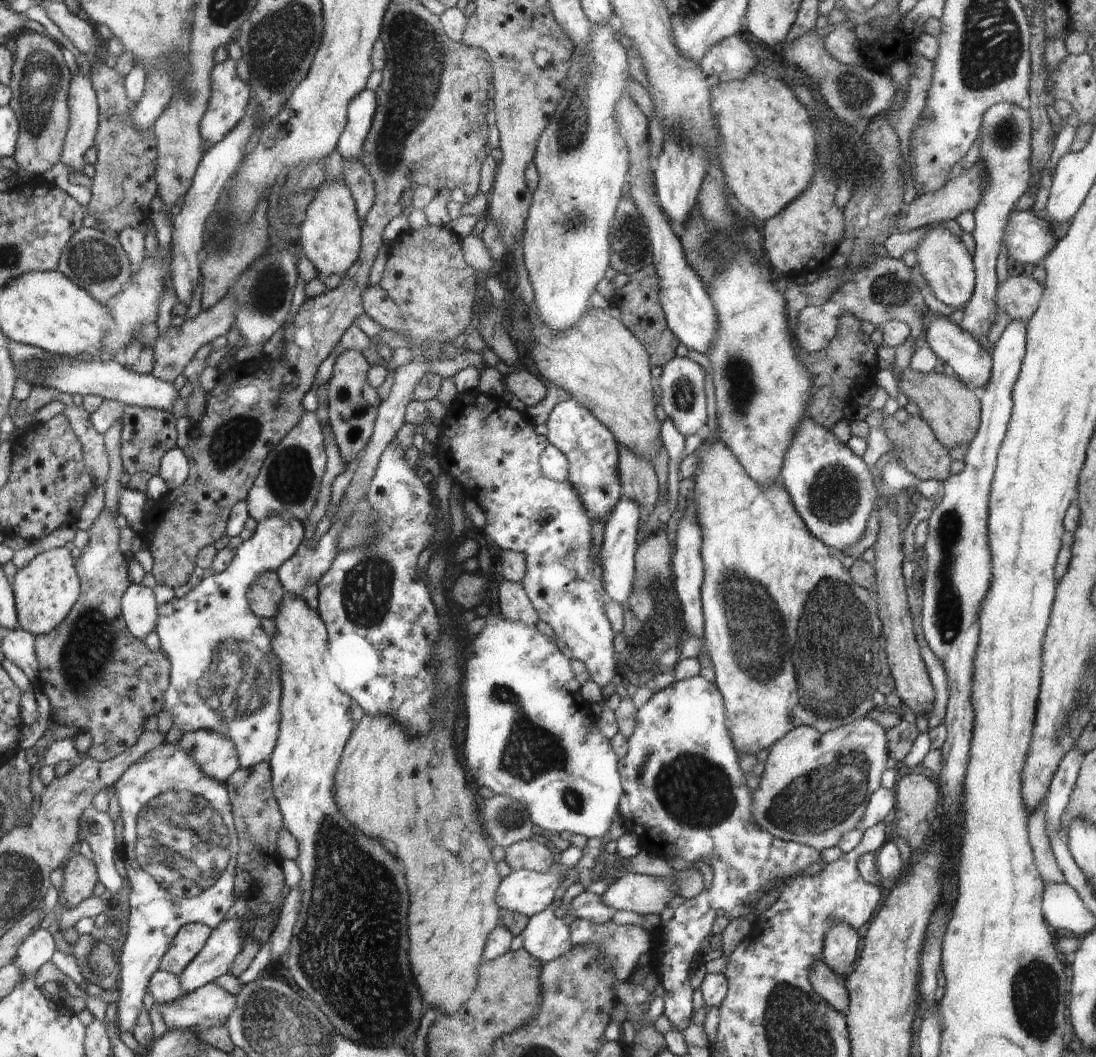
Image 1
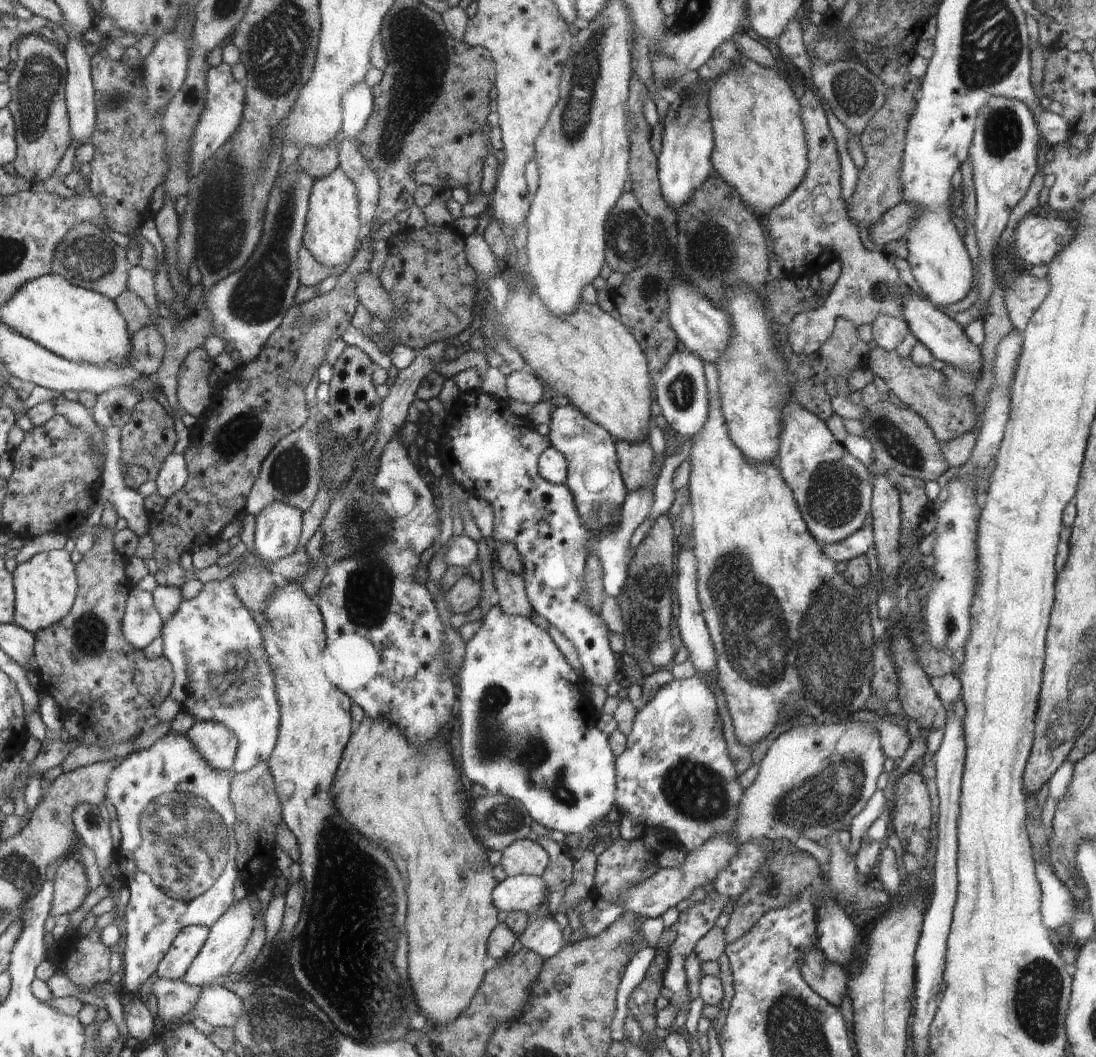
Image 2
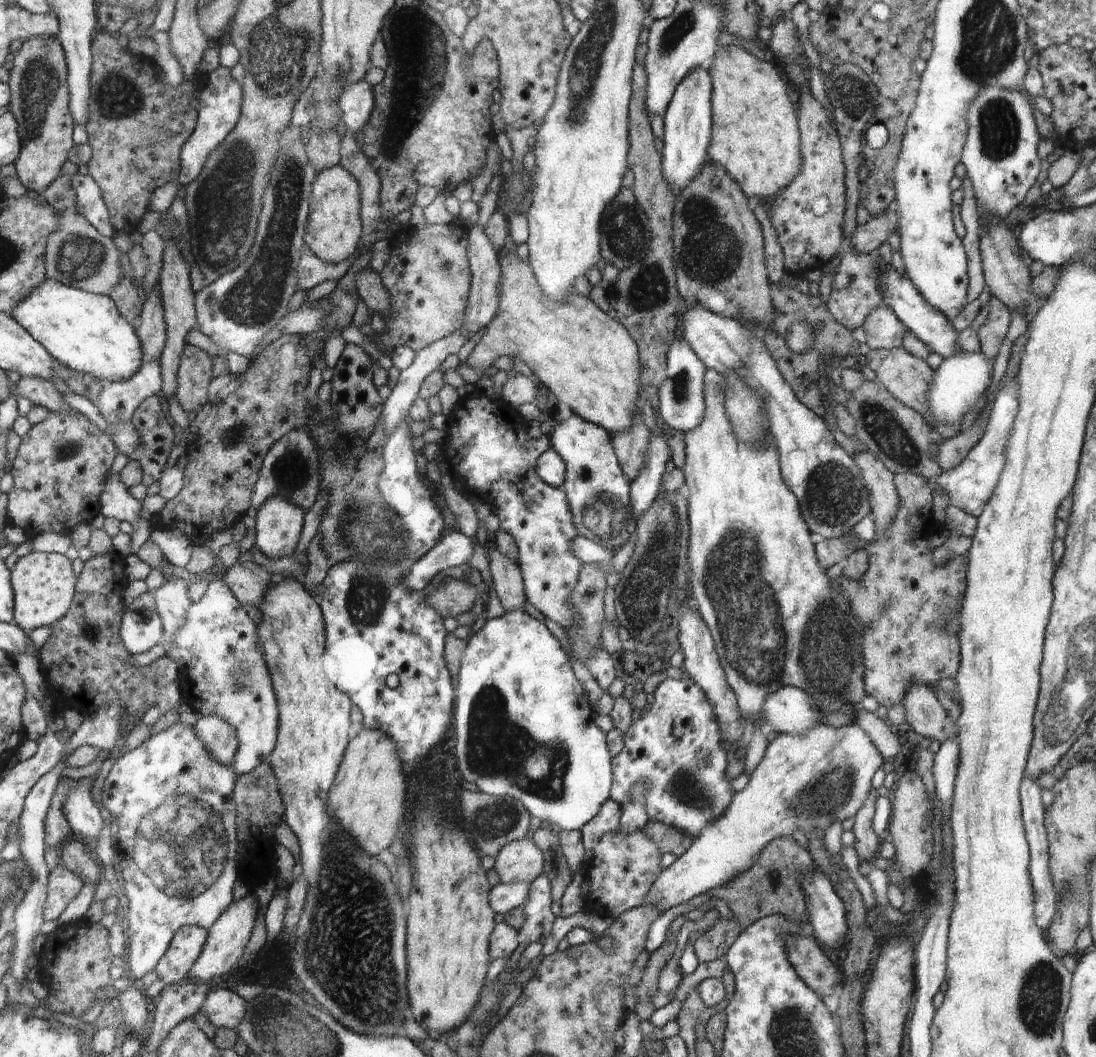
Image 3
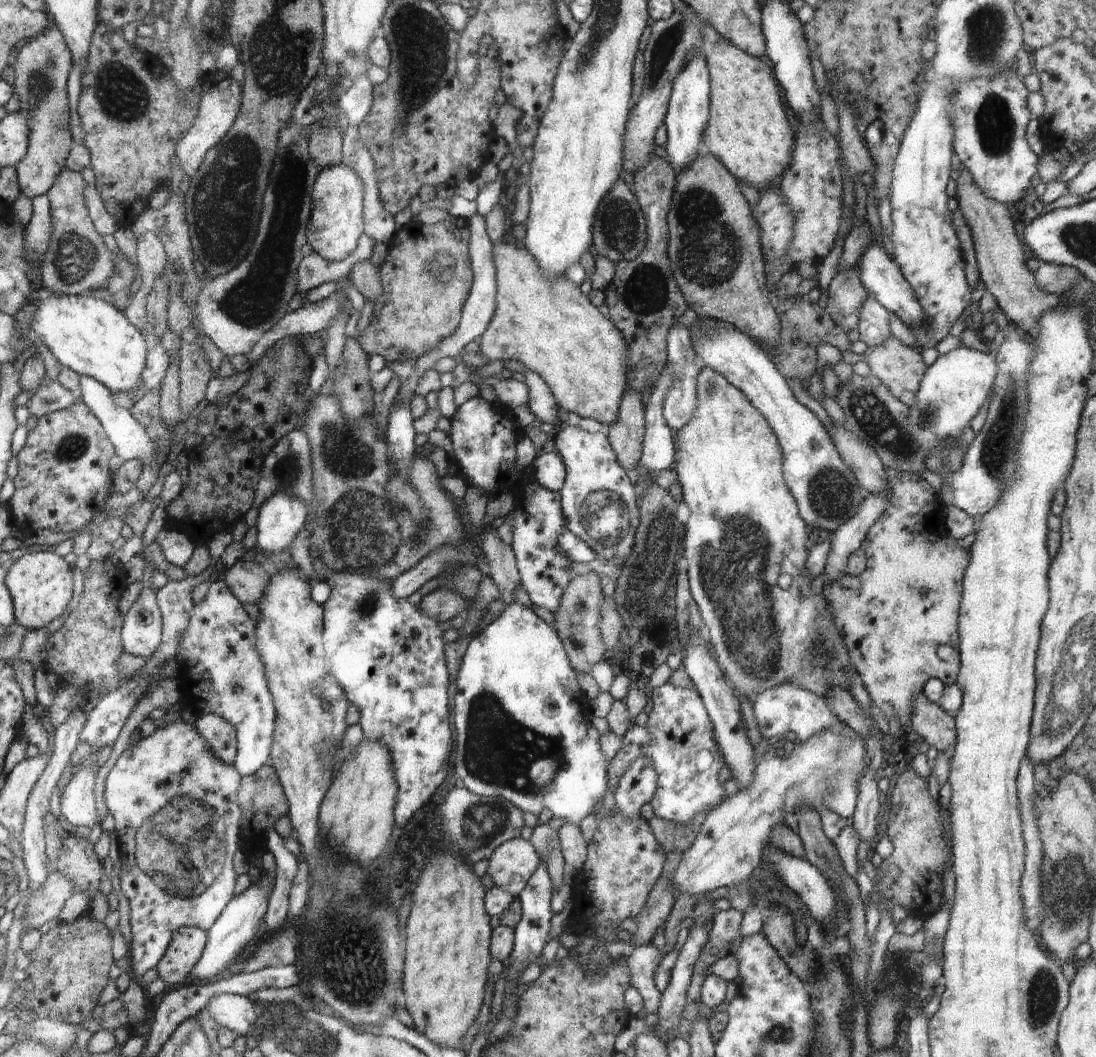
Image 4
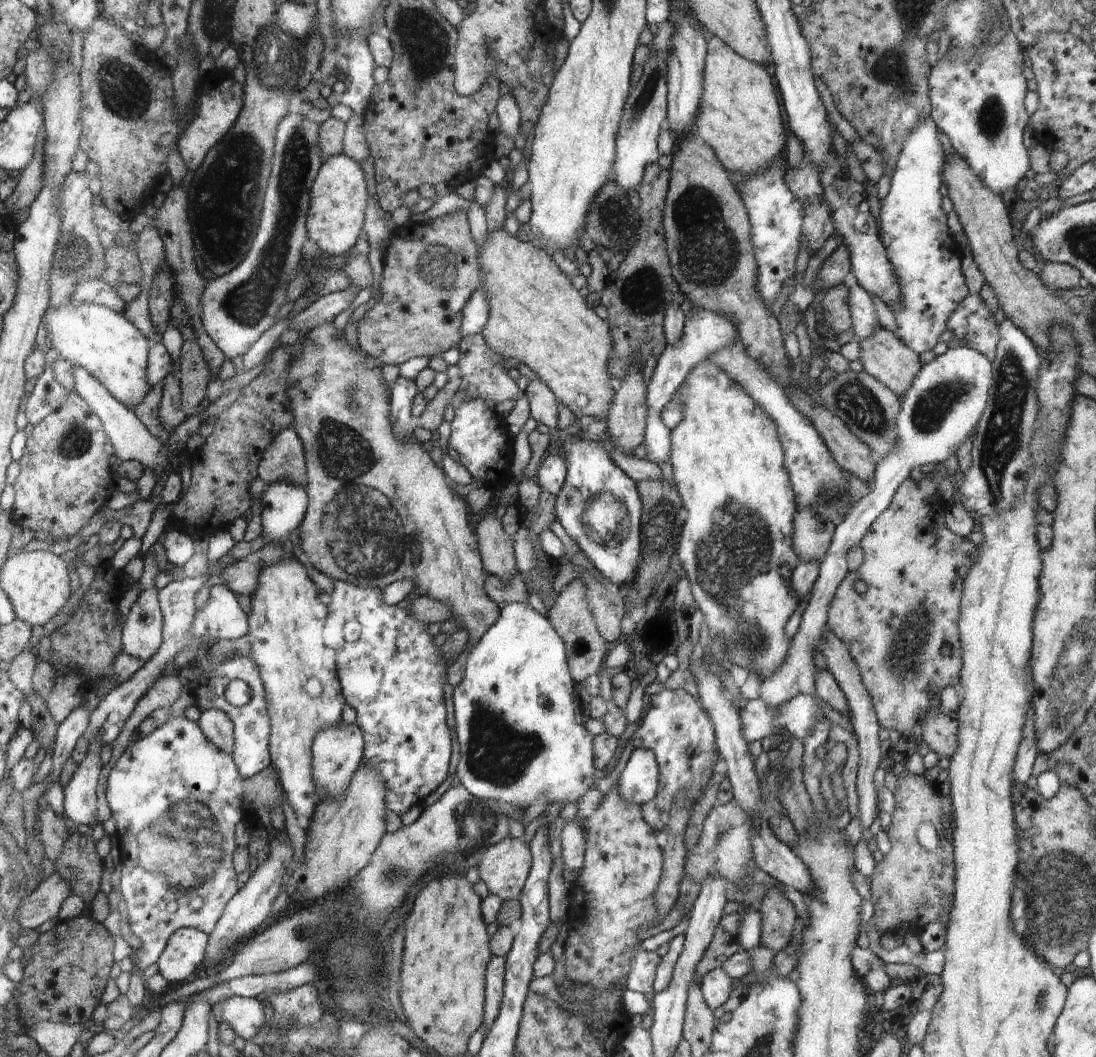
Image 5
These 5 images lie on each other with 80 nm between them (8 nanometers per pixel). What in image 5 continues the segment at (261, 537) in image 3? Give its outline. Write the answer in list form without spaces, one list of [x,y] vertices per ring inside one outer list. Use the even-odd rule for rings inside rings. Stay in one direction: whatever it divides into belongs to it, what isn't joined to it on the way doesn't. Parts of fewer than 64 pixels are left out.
[[[281,480],[267,485],[261,505],[263,532],[278,544],[290,532],[298,533],[310,503],[302,485]]]

